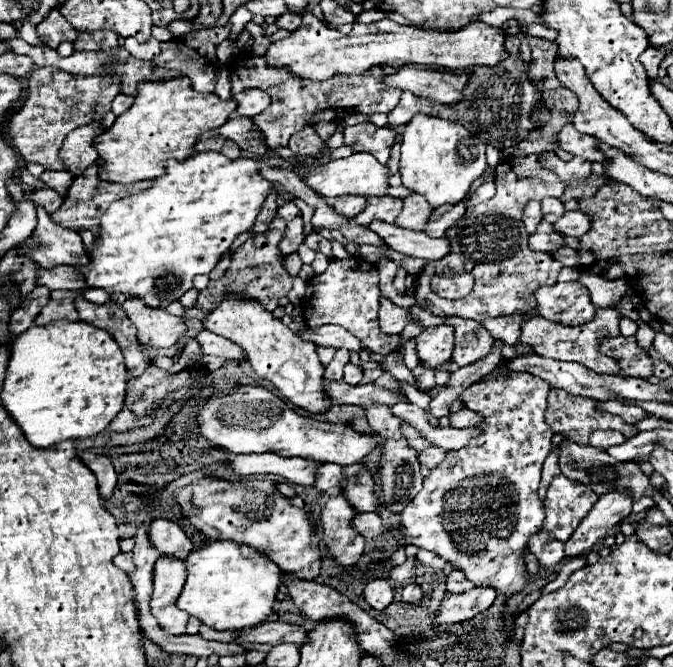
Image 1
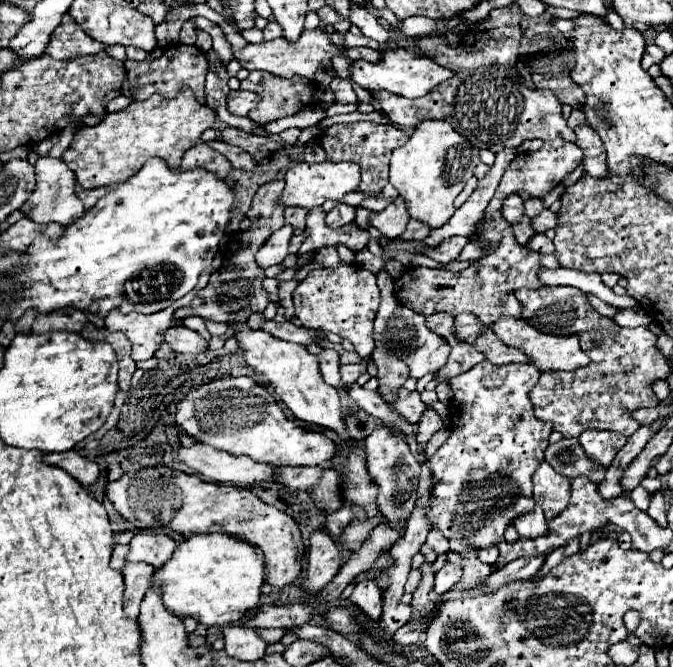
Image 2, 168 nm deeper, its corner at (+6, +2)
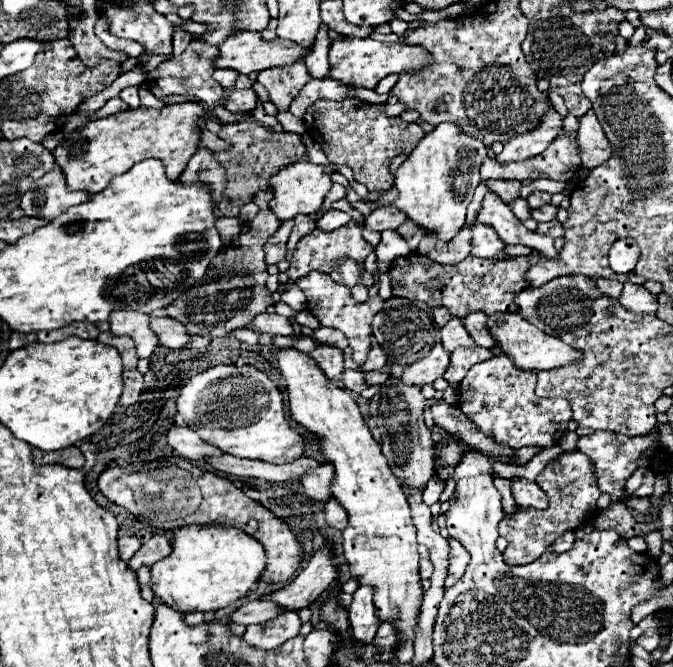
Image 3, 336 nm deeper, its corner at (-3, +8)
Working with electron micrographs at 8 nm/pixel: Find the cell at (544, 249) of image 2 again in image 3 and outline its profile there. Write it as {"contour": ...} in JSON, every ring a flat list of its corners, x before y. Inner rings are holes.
{"contour":[[552,219,550,223,538,223,538,233,542,235,550,235,550,237,562,237,564,235,564,229,562,229,562,223,558,219]]}

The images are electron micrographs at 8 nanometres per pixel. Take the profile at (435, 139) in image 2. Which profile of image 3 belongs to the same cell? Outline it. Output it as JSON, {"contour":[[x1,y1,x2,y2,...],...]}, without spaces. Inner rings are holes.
{"contour":[[440,123,416,145,408,161,398,167,394,183,398,199,392,205,426,233,436,233,444,243,452,241,466,221,466,207,480,183,478,167,484,157,486,147,482,141,464,135,454,123]]}

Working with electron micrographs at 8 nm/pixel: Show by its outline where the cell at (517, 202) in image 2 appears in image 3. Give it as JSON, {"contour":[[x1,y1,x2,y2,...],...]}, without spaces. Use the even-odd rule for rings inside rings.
{"contour":[[486,179,484,181,486,187,496,193,504,203,512,201,518,197,518,191,520,191,520,181,516,179]]}

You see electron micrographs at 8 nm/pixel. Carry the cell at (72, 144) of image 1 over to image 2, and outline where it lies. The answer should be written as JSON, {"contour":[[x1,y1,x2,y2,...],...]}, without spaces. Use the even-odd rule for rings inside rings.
{"contour":[[37,159,35,163,35,173,37,173,37,185,35,191,31,193,31,197,27,199,27,203,23,203,21,211,25,211,33,221,37,223,59,223,59,225,69,225,75,219,81,219,83,211,83,203,75,197,73,185,75,185,75,173,67,167,67,163,63,163,61,159]]}

